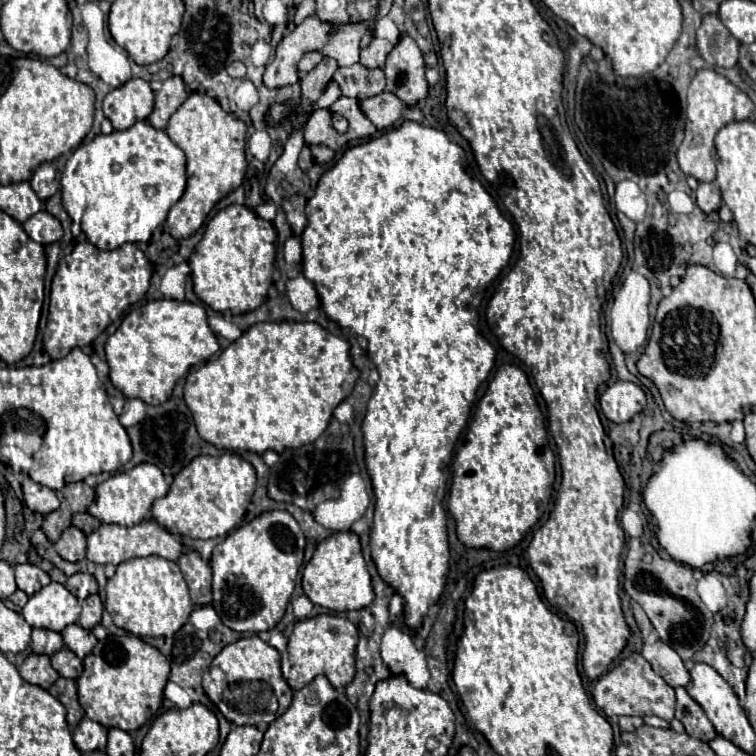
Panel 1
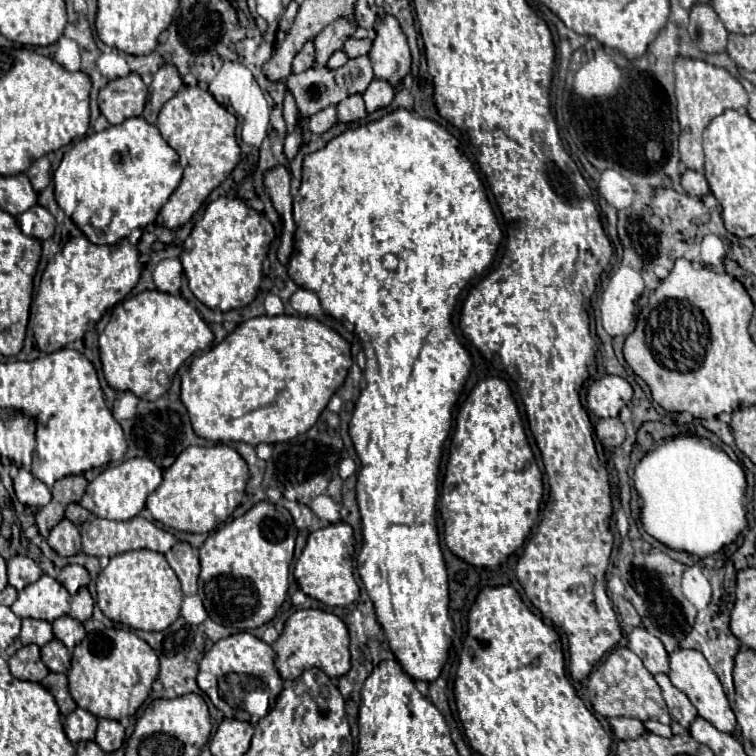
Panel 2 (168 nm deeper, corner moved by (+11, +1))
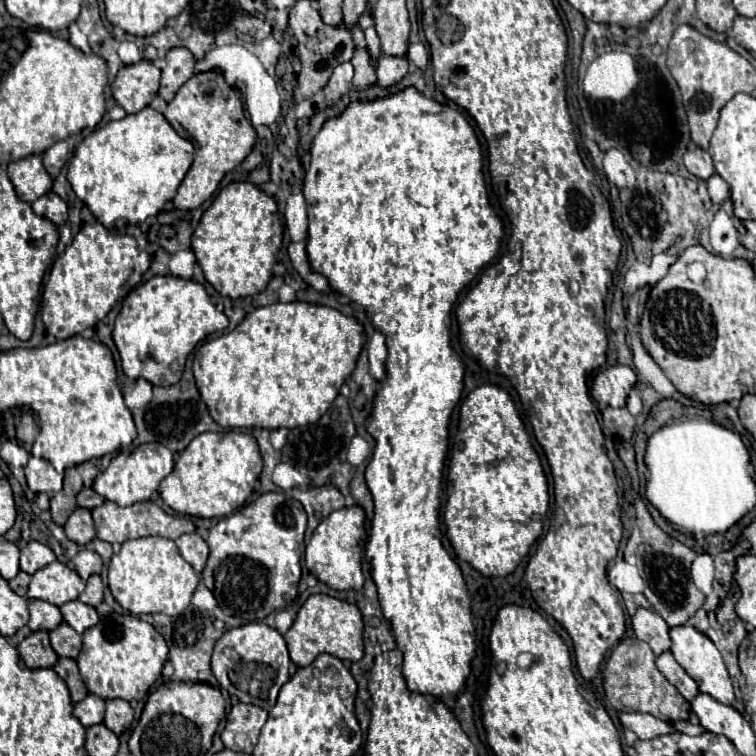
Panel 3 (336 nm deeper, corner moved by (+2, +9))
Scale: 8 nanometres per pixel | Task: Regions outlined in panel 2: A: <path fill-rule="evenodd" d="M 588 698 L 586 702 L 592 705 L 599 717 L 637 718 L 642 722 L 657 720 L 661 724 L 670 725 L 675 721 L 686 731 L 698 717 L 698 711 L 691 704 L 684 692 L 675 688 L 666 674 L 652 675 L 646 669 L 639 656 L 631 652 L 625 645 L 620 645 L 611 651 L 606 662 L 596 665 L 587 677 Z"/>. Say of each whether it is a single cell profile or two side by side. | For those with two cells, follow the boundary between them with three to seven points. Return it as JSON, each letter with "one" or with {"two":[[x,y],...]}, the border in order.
{"A":{"two":[[654,675],[653,678],[661,690],[661,696],[665,702],[667,712],[673,720]]}}

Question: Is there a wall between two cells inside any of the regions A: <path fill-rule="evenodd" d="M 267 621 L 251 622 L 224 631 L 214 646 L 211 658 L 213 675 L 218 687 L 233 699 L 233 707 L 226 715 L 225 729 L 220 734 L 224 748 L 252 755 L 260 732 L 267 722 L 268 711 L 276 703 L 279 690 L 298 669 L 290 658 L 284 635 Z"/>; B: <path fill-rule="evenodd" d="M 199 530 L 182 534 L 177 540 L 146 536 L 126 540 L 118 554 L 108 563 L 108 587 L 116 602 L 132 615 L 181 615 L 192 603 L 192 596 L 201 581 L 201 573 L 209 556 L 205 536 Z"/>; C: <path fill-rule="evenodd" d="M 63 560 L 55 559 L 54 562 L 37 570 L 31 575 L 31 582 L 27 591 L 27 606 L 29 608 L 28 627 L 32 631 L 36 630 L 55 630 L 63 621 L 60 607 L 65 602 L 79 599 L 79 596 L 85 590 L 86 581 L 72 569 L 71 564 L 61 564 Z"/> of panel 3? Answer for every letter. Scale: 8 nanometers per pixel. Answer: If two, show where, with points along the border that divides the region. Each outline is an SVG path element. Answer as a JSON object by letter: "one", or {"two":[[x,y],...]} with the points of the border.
{"A":{"two":[[237,701],[261,705],[268,710]]},"B":{"two":[[174,540],[180,555],[200,575]]},"C":{"two":[[27,599],[42,599],[59,607]]}}

